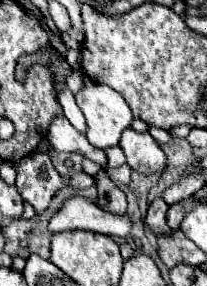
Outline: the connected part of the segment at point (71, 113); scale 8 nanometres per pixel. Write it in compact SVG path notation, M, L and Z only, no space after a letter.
M64 87L64 89L60 91L60 105L62 105L62 109L64 109L66 119L68 119L80 133L86 133L84 115L82 115L82 111L78 111L78 105L76 105L76 101L74 101L74 95L70 93L68 87Z

